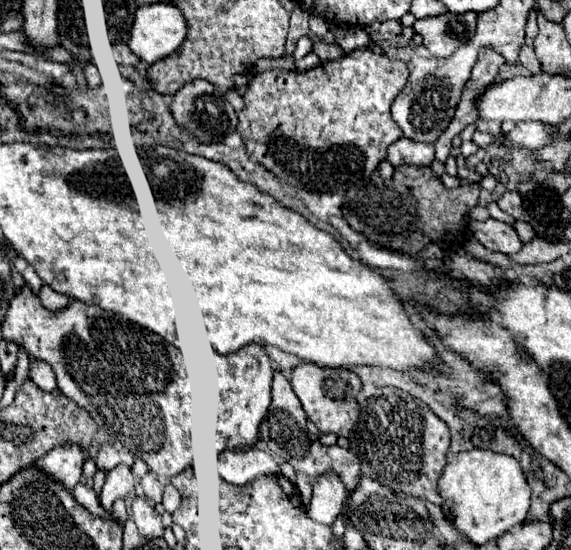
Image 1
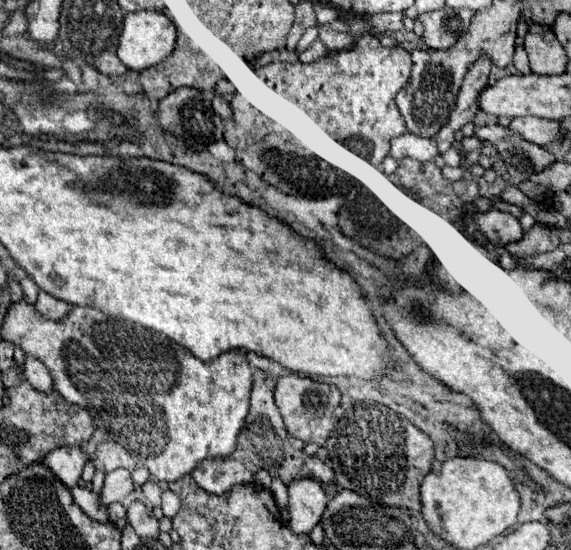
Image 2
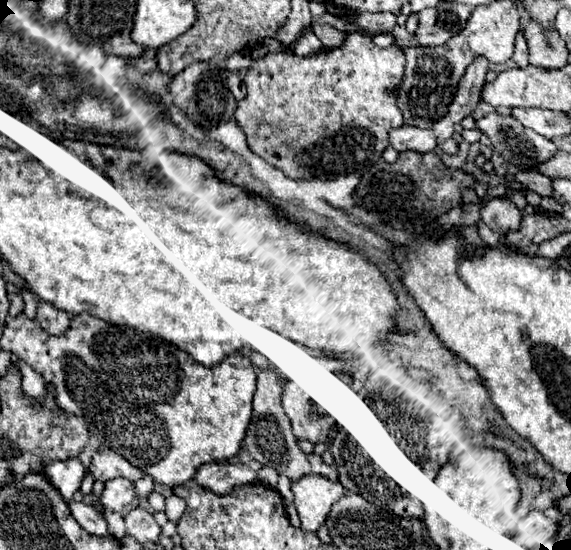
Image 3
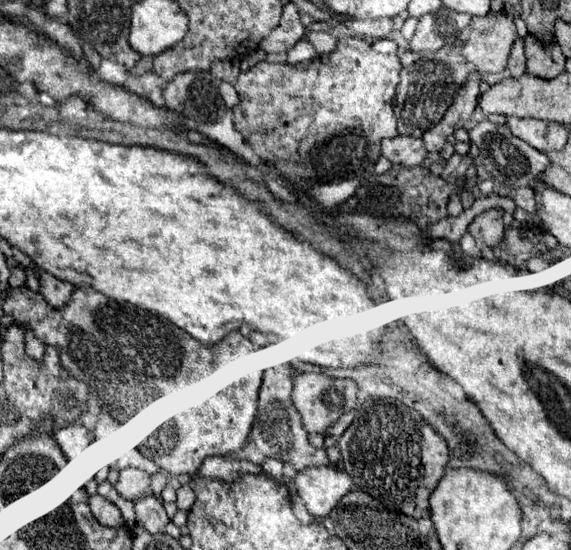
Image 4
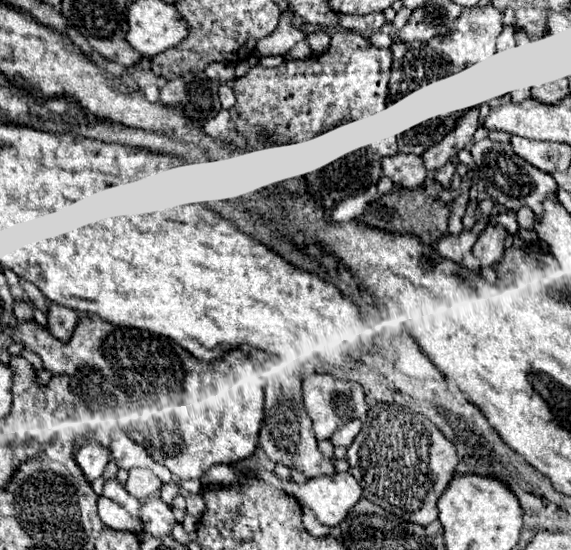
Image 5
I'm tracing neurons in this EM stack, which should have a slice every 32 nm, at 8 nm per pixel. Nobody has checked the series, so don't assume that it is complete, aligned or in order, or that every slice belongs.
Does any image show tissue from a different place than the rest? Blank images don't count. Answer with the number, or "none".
none

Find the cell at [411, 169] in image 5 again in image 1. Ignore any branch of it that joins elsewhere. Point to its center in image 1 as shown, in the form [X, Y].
[405, 151]

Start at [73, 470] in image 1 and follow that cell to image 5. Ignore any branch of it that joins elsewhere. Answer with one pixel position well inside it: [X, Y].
[93, 457]

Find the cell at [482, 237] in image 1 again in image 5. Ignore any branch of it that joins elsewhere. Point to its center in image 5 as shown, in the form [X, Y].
[488, 246]

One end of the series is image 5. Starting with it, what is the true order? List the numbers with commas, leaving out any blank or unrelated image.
5, 4, 3, 2, 1

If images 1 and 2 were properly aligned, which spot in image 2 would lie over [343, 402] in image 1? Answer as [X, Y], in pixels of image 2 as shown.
[323, 415]

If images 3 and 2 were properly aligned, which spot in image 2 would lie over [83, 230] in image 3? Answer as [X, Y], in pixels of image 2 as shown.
[79, 226]

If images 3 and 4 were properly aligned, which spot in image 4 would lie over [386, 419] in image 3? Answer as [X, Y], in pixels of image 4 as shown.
[378, 435]

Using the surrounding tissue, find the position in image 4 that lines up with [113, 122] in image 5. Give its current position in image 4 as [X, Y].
[120, 125]

